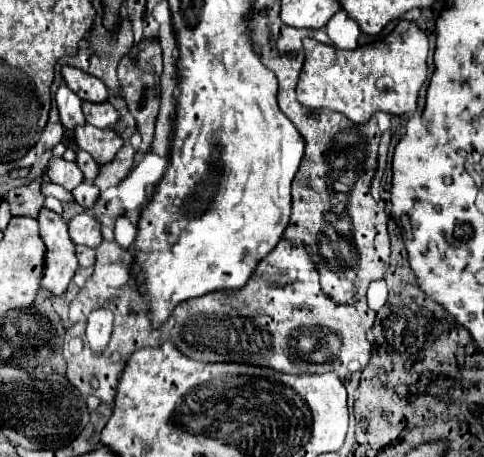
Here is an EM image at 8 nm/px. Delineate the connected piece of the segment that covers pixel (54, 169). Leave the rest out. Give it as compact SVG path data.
M52 158L48 162L46 176L50 178L52 184L60 184L66 190L74 190L84 180L76 162L66 162L64 158Z

